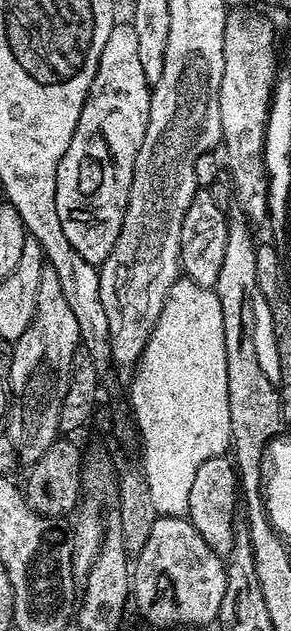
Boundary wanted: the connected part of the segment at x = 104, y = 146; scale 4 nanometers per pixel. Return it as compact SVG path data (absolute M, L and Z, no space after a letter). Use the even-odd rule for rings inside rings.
M129 22L114 23L111 34L107 34L107 46L103 46L95 78L75 126L75 134L67 146L67 154L63 154L59 162L55 190L55 206L59 210L59 222L63 222L63 234L67 234L67 242L71 242L71 246L75 246L75 250L79 250L81 257L89 264L100 266L111 254L115 238L119 238L129 201L135 158L149 121L150 95L151 86L139 62L139 41L133 25Z

